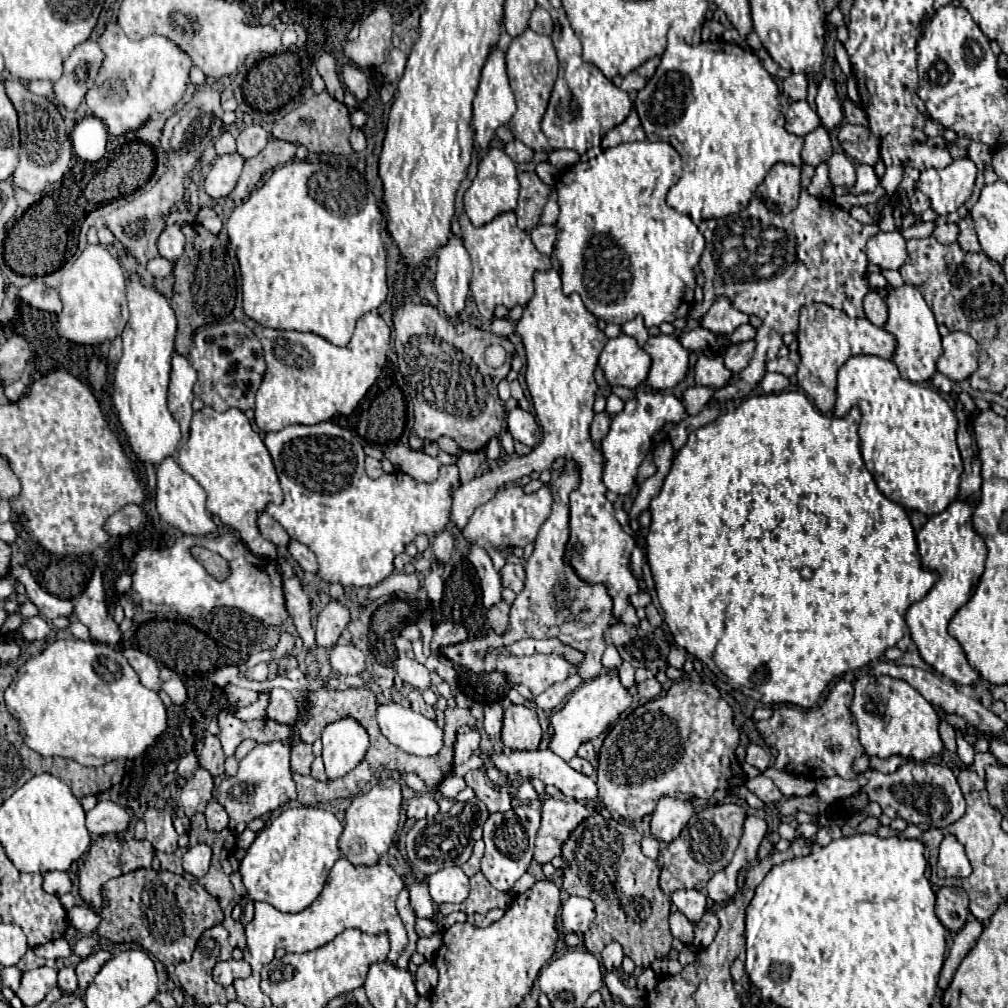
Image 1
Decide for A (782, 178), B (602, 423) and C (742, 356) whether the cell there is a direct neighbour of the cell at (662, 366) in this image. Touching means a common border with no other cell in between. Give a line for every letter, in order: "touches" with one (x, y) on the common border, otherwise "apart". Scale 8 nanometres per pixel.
A: apart
B: apart
C: apart

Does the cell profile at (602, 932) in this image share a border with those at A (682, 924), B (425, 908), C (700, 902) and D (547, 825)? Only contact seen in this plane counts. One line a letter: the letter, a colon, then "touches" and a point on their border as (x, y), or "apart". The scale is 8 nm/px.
A: touches (669, 925)
B: apart
C: touches (671, 902)
D: touches (572, 832)

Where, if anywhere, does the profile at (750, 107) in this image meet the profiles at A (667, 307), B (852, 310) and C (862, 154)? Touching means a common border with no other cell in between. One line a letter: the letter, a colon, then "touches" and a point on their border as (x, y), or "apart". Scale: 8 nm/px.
A: touches (676, 152)
B: touches (729, 214)
C: apart

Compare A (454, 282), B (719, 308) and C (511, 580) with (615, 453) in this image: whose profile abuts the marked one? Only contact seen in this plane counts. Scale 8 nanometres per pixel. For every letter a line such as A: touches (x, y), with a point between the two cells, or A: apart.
A: apart
B: apart
C: apart

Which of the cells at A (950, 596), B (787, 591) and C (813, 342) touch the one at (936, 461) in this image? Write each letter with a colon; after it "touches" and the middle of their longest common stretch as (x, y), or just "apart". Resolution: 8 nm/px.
A: touches (944, 509)
B: touches (864, 461)
C: touches (843, 364)

